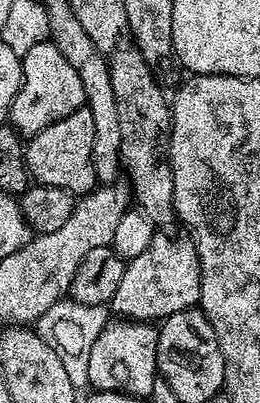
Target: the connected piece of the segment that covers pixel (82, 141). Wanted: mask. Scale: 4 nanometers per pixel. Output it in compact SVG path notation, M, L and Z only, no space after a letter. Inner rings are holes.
M82 107L67 119L59 119L59 123L51 123L39 135L28 138L25 147L25 165L29 169L30 178L36 184L59 187L74 195L84 195L93 192L98 184L97 172L91 163L91 143L95 143L95 119L91 119L91 111L88 107Z

